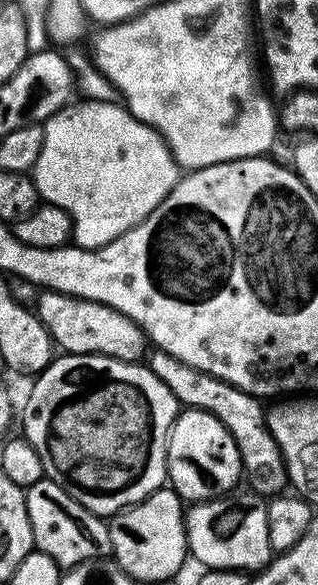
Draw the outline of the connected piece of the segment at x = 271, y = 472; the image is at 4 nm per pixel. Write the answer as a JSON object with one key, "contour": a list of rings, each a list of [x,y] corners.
{"contour":[[[155,350],[149,356],[148,366],[168,389],[178,398],[183,408],[195,411],[207,411],[215,415],[226,426],[228,433],[232,433],[232,441],[236,441],[240,449],[243,468],[252,473],[253,492],[264,497],[279,494],[287,484],[286,468],[282,464],[282,454],[267,429],[265,410],[255,396],[244,394],[240,389],[204,373],[200,369],[192,369],[188,365],[179,363],[176,357],[166,355],[163,351]]]}

